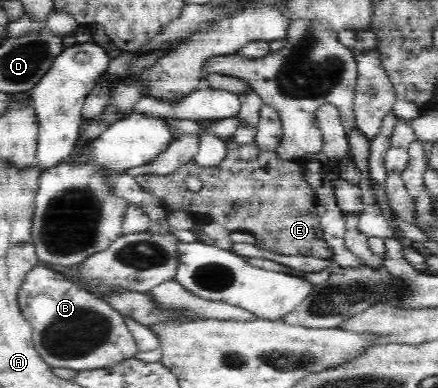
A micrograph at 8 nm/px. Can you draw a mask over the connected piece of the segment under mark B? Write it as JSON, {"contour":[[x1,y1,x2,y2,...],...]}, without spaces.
{"contour":[[38,265,29,272,18,292,18,299,24,317,33,325,33,343,37,351,47,364,55,368,71,368,76,371,113,368,135,359,141,352,140,342,133,336,126,318,118,310,47,268]]}

